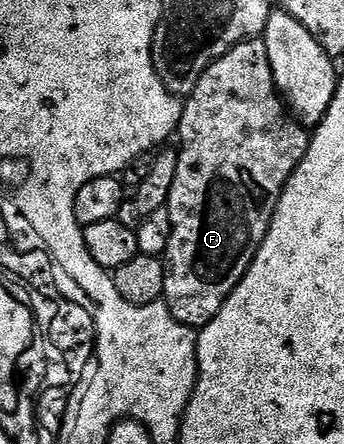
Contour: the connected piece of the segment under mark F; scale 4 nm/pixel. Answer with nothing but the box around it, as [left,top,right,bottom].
[162,38,309,329]

